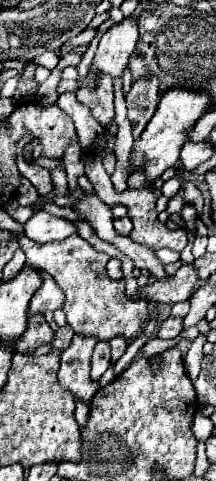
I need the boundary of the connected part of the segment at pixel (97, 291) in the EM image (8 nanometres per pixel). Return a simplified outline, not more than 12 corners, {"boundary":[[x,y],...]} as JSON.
{"boundary":[[20,235],[26,265],[64,291],[76,335],[130,341],[146,301],[106,275],[108,255],[80,235],[46,245]]}

